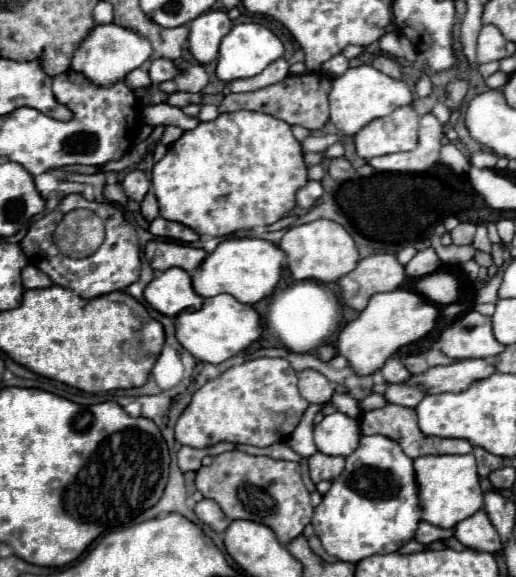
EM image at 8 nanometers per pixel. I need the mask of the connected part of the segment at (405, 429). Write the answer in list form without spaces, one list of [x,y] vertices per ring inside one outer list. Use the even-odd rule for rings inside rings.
[[[388,404],[378,410],[364,412],[360,418],[360,432],[362,434],[382,434],[386,438],[396,440],[406,456],[418,458],[418,456],[428,456],[428,454],[468,454],[472,452],[472,444],[462,438],[436,438],[436,436],[424,436],[418,428],[418,418],[414,408],[398,406],[398,404]]]

